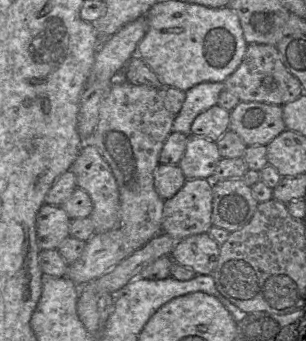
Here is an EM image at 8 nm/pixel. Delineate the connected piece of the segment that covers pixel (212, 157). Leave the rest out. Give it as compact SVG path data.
M190 135L178 165L186 179L212 180L212 175L221 159L216 142L205 137Z

